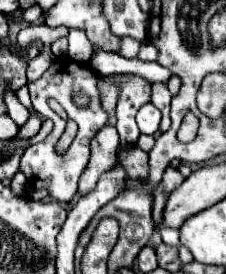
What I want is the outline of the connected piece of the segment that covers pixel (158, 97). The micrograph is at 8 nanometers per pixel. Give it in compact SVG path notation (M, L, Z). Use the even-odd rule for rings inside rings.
M153 84L153 96L151 96L151 102L161 110L163 114L163 120L161 120L161 126L159 130L165 132L169 128L169 104L171 104L171 92L167 88L167 84Z

